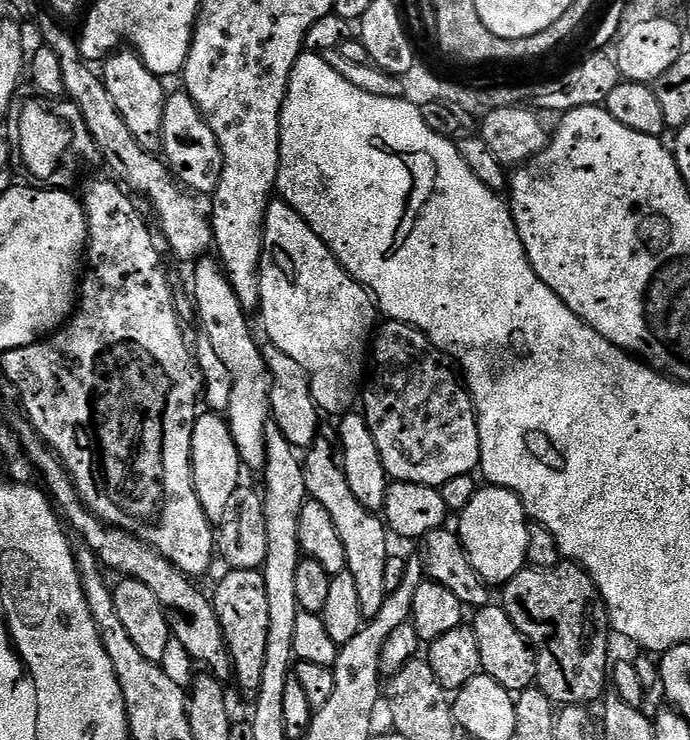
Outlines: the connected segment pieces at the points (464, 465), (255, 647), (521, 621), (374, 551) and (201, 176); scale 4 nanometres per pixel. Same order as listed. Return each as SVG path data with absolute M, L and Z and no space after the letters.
M388 320L375 329L370 341L370 363L366 368L366 383L362 388L362 404L363 400L364 409L362 409L362 415L364 421L370 426L370 434L374 434L374 446L378 446L378 454L382 458L382 466L393 481L414 482L422 486L439 489L446 482L450 482L450 478L458 478L458 474L471 476L479 469L480 435L478 434L478 422L476 421L476 405L472 403L472 393L462 383L457 369L449 363L444 353L439 348L435 348L429 342L427 336L423 332L419 332L418 329L411 328L410 325L403 324L397 320Z
M238 570L225 571L225 576L216 584L216 593L211 593L210 599L218 614L218 622L222 626L224 641L232 659L234 684L248 694L255 694L258 686L262 686L262 665L266 662L266 634L270 634L270 610L266 606L266 582L263 571Z
M561 562L549 568L526 566L514 578L503 585L502 606L506 614L518 626L532 648L536 651L536 684L548 695L556 706L570 704L591 705L591 700L599 701L610 684L610 659L608 660L608 608L594 586L585 568L571 562Z
M328 422L321 423L320 433L316 435L316 441L312 447L307 449L302 463L306 478L306 490L310 499L318 502L329 512L330 519L334 521L334 530L338 530L338 538L342 538L342 547L346 549L346 562L348 563L346 572L347 575L352 575L349 577L354 590L358 590L358 606L361 617L365 621L372 620L374 614L378 614L378 610L382 610L382 602L386 602L390 591L390 583L388 584L389 529L377 513L366 510L366 506L362 506L362 502L358 502L358 498L354 498L354 493L350 490L350 482L346 482L346 458L342 454L342 438L333 425L331 428Z
M177 90L173 96L171 93L164 101L162 142L163 159L172 169L172 175L185 189L205 194L216 191L224 165L222 150L218 146L218 138L214 138L214 130L210 130L210 126L204 121L204 115L200 113L194 98L190 98L183 90Z

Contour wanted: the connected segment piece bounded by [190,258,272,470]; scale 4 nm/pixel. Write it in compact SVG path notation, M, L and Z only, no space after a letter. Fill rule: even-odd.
M201 258L195 261L192 272L191 299L197 319L200 318L200 332L210 338L210 346L226 362L226 370L232 375L230 390L230 406L226 413L228 428L232 431L234 442L238 446L240 463L245 469L263 469L266 448L264 435L270 422L270 390L272 375L264 361L261 345L256 345L252 337L252 328L248 325L249 313L245 312L242 302L238 302L238 294L234 294L234 286L230 286L224 269L215 259Z

